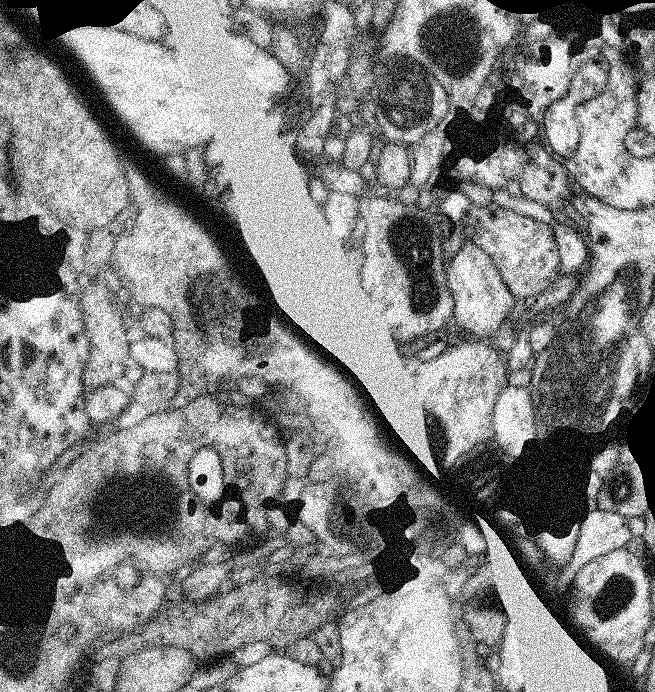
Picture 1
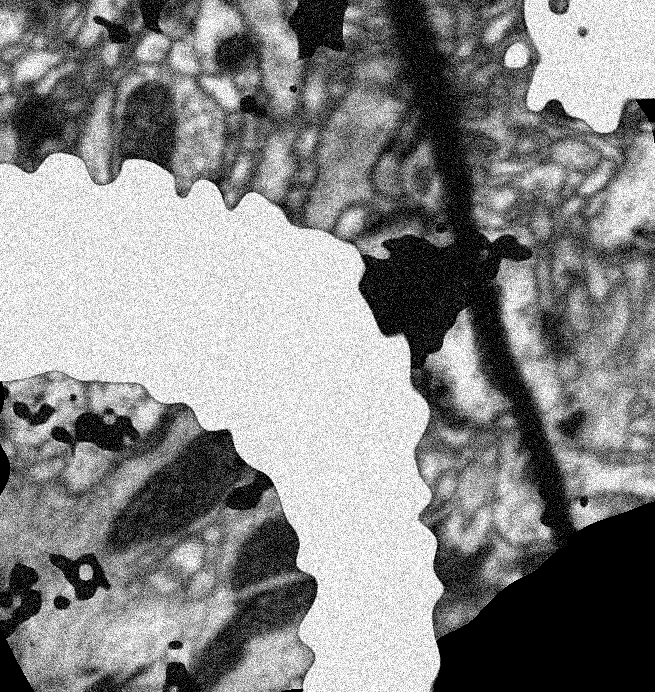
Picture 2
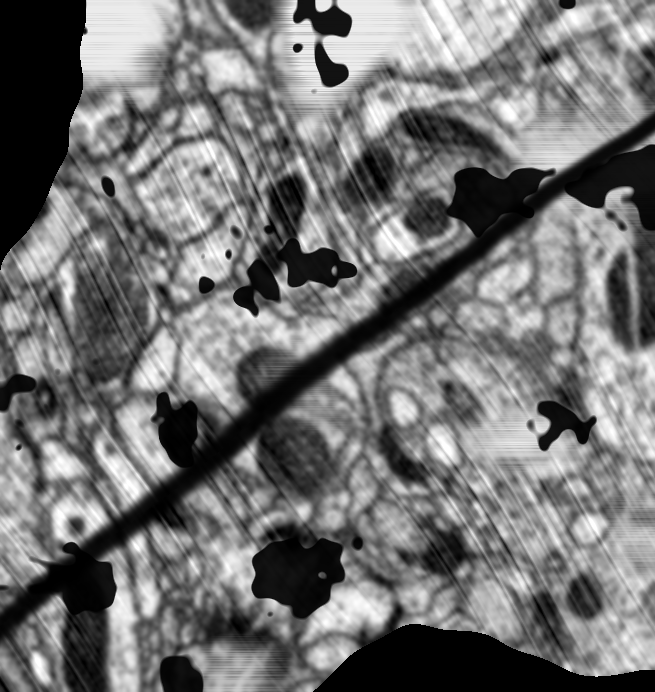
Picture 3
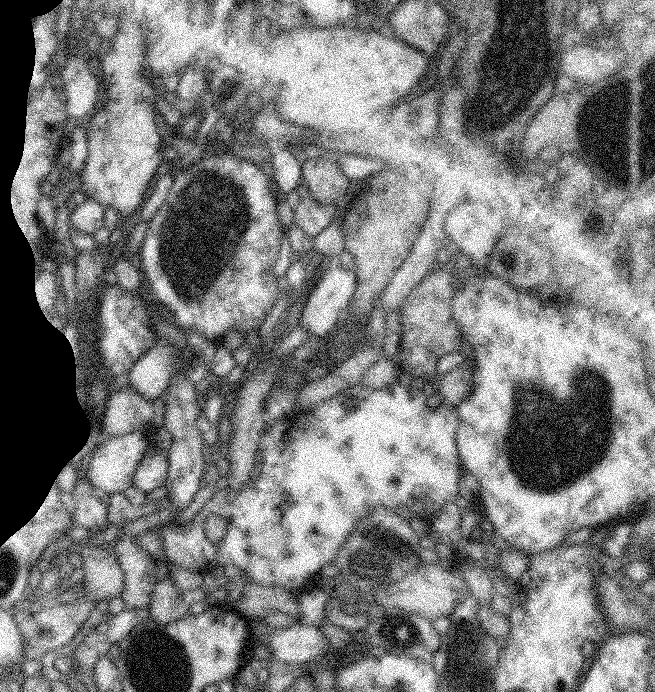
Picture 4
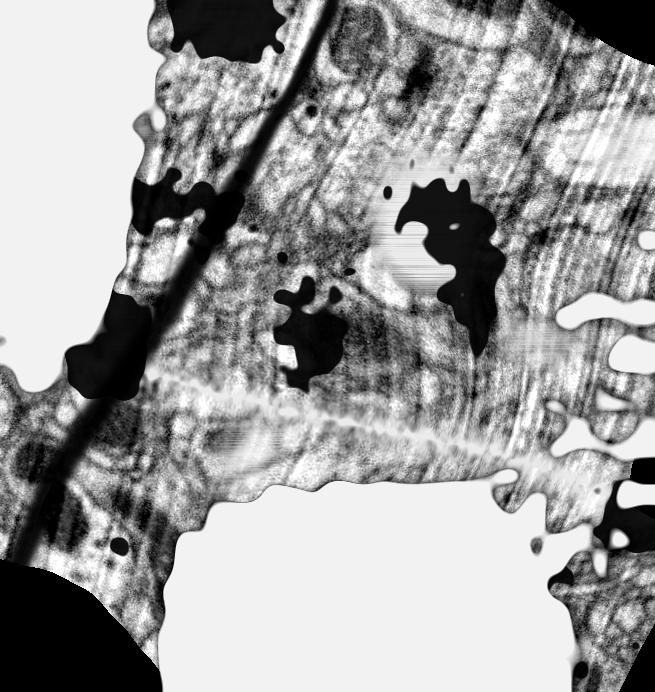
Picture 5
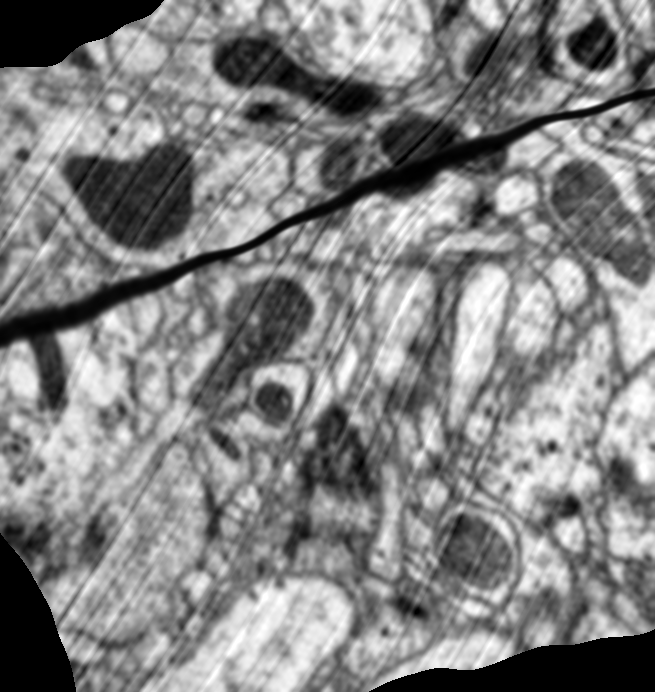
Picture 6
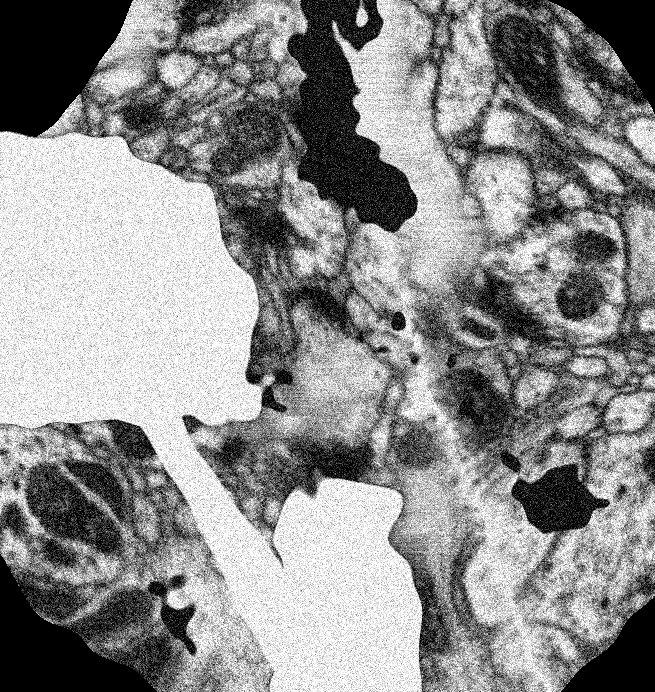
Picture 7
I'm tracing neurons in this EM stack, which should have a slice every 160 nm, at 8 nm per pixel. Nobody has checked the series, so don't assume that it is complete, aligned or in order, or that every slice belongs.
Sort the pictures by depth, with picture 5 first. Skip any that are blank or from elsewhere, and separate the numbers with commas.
5, 6, 1, 3, 7, 2, 4

